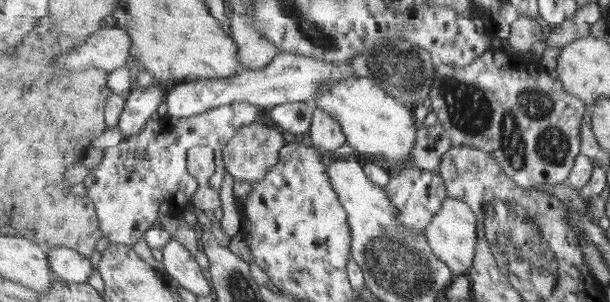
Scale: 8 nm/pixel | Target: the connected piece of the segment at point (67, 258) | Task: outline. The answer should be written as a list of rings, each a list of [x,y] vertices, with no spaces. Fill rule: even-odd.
[[[52,246],[47,250],[52,271],[59,280],[87,283],[95,272],[93,262],[84,253],[70,246]]]

